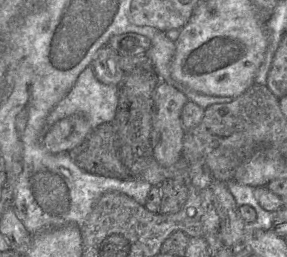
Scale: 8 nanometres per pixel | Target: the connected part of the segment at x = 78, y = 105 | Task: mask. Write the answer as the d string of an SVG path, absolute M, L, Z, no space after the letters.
M90 65L81 72L69 93L49 113L43 132L58 120L74 114L83 115L93 129L111 122L116 114L118 90L116 85L100 82Z

